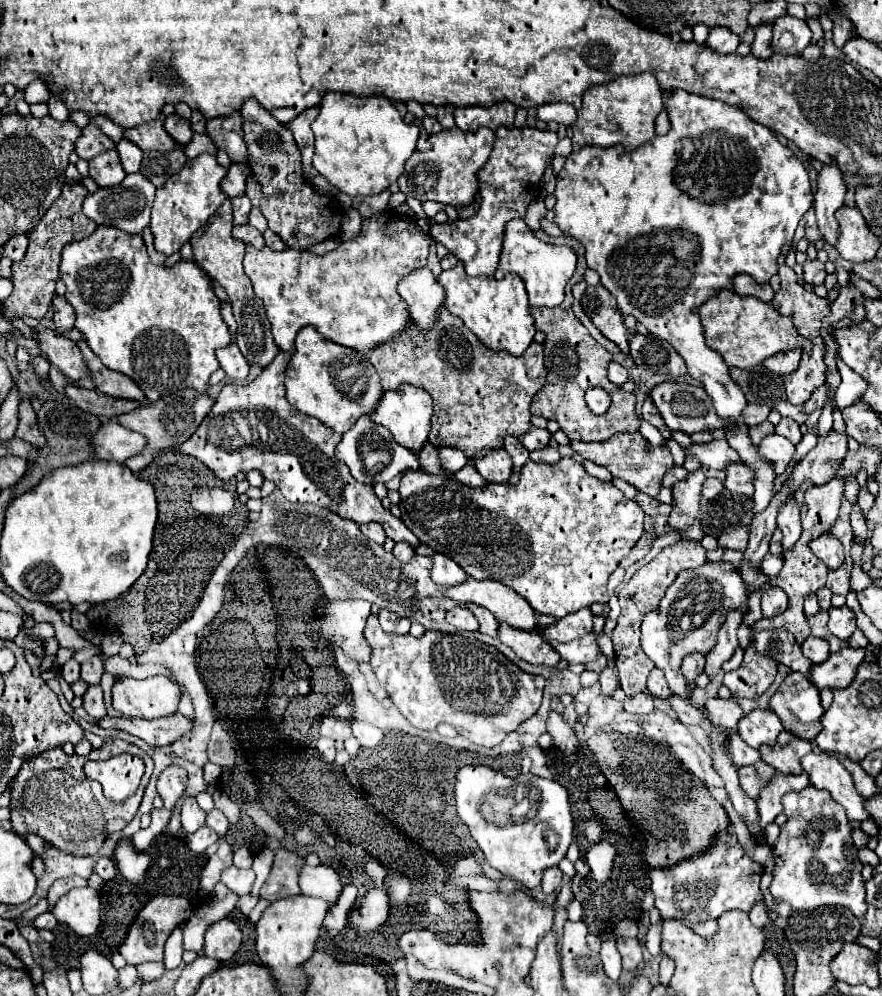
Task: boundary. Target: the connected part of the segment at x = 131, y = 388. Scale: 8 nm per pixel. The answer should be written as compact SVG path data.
M80 340L78 346L80 346L80 350L86 358L86 364L88 364L88 370L92 374L94 382L96 382L96 388L102 394L112 396L112 398L126 398L126 400L134 400L134 402L144 402L146 400L144 392L138 388L138 384L132 378L106 368L100 362L100 358L96 358L96 354L92 354L90 346L84 340Z

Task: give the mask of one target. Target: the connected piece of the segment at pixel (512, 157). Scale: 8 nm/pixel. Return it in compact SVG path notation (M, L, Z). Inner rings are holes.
M500 126L494 132L494 148L490 160L480 170L480 210L468 220L448 220L446 224L432 224L430 234L436 242L442 242L458 260L464 262L470 276L492 276L502 252L504 228L512 218L524 218L526 208L536 200L538 184L544 176L548 160L554 156L558 134L538 128Z

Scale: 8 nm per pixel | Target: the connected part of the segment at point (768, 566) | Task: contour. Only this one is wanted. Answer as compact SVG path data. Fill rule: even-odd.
M766 554L764 560L762 560L762 572L766 576L776 576L782 568L782 558L780 556L774 556L774 554Z

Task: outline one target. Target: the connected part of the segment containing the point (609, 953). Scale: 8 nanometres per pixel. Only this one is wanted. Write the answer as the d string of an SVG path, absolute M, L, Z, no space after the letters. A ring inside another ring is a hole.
M610 934L610 938L602 940L600 958L602 958L602 964L604 964L604 972L612 980L618 980L620 972L622 972L622 958L620 958L620 952L616 948L616 934Z

